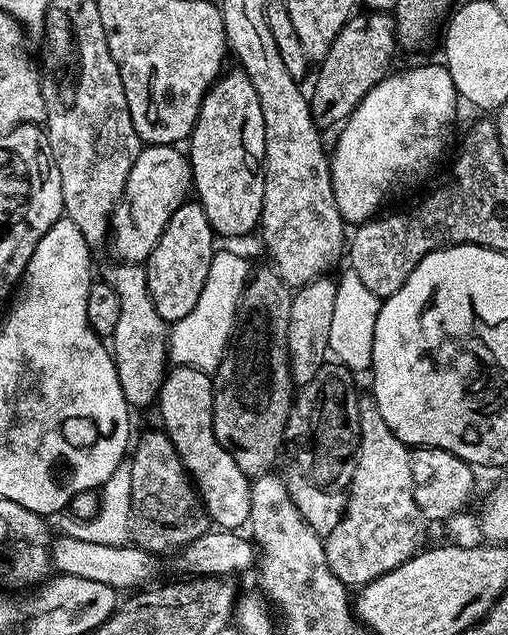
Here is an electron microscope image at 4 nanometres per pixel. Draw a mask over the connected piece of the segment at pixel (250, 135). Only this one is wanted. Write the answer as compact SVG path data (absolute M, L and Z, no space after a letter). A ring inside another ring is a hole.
M228 72L218 76L206 92L201 103L201 113L197 115L197 125L193 127L193 134L187 141L189 166L193 170L192 191L218 237L245 236L252 228L254 231L260 225L265 189L265 123L263 110L259 106L259 94L255 94L255 86L251 86L251 78L247 78L245 72Z

